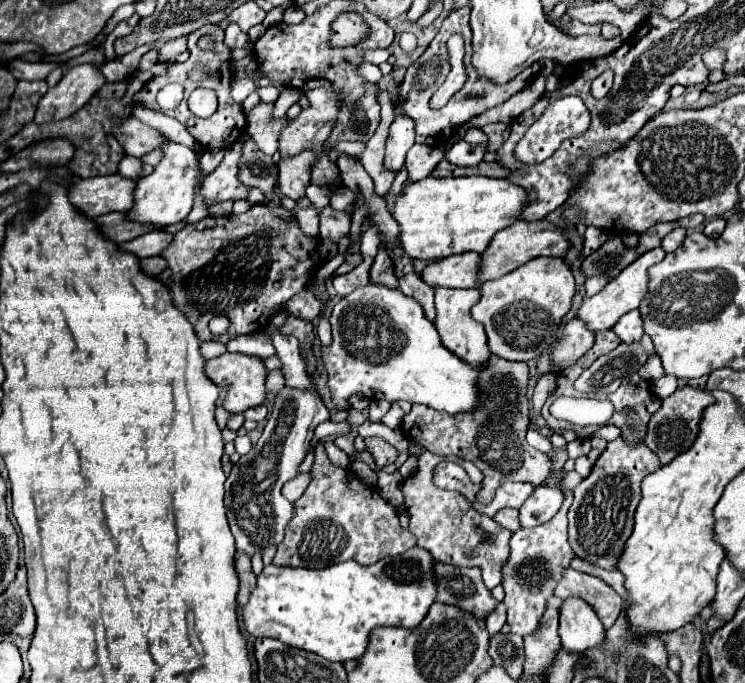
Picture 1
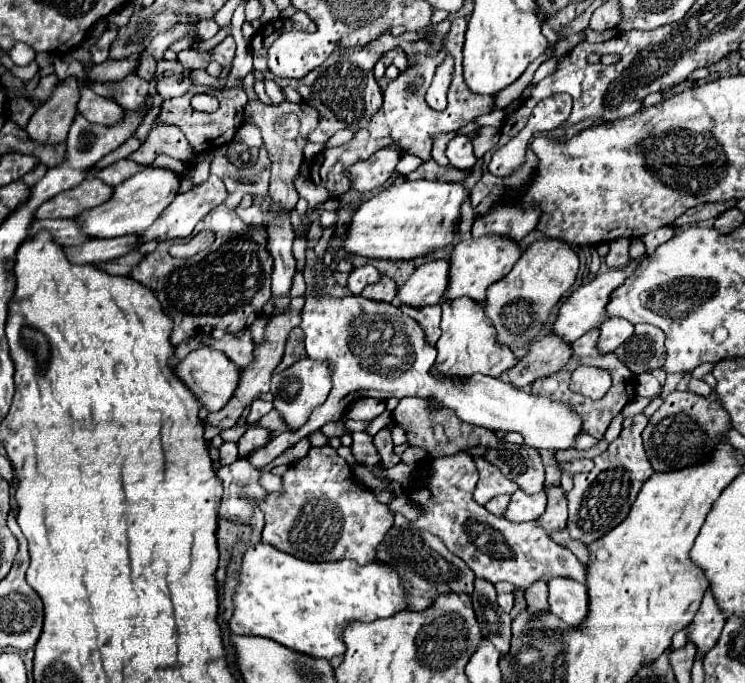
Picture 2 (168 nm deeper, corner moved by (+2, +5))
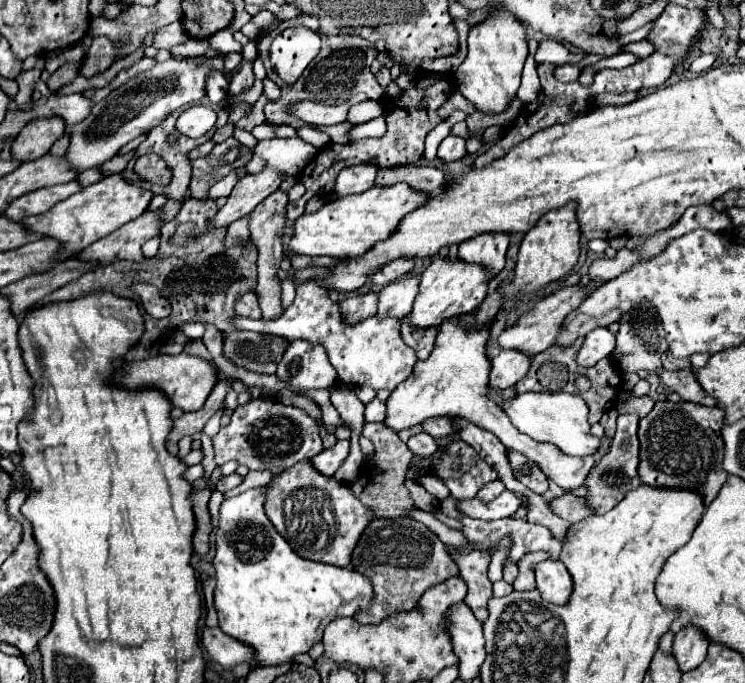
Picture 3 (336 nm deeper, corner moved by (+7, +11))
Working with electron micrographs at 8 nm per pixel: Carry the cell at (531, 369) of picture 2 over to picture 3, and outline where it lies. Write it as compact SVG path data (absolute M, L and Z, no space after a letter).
M502 350L492 360L492 372L490 372L490 388L494 390L506 390L512 388L518 380L522 380L528 374L532 356L524 356L516 350Z

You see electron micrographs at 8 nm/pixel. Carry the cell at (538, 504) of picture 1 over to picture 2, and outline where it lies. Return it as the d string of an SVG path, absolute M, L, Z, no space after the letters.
M517 490L511 496L511 502L503 514L503 518L507 518L509 522L529 522L529 520L537 520L547 506L547 496L545 492L541 494L525 494L521 490Z

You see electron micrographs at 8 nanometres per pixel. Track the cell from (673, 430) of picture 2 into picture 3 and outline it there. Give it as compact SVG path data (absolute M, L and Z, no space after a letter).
M658 400L652 412L640 418L640 480L650 486L690 488L704 496L710 504L728 478L722 468L724 440L720 436L724 426L724 412L694 402Z

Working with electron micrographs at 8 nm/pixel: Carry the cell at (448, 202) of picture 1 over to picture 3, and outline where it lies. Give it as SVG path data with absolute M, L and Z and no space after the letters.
M390 184L390 186L372 186L362 194L352 194L328 202L318 212L302 214L294 222L290 250L306 256L338 256L338 258L364 256L368 248L392 236L402 218L408 212L414 212L416 208L424 206L428 198L430 194L416 192L408 184Z

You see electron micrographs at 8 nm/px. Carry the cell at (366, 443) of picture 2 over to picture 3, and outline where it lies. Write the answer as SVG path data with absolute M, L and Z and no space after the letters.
M338 440L336 446L322 450L312 458L312 464L316 470L320 470L324 476L334 476L334 472L346 462L350 454L350 440Z

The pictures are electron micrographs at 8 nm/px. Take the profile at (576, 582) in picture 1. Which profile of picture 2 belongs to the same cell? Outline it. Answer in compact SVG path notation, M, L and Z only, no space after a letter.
M469 454L429 458L419 474L419 486L409 494L423 510L423 516L415 522L415 526L439 536L445 546L473 570L475 576L489 582L505 580L525 590L529 582L549 582L549 578L565 576L585 584L583 564L573 552L555 544L537 520L515 524L489 514L483 506L473 502L475 482L477 468Z

